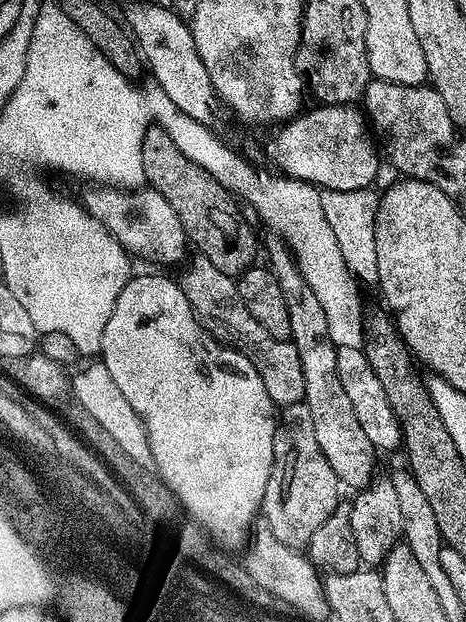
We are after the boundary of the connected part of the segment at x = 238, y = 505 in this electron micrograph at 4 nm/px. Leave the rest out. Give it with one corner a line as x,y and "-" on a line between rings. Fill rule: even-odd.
134,275
125,283
119,298
115,302
115,310
107,322
107,330
103,330
99,356
105,368
111,374
111,378
115,378
115,386
119,386
119,390
123,390
123,398
127,398
127,402
131,402
135,414
139,414
142,422
145,423
147,438
153,455
151,464
152,467
157,467
156,475
165,487
172,485
177,493
181,493
186,504
189,504
189,508
192,508
193,512
197,513
201,520
204,520
205,532
216,537
222,545
235,544
243,539
245,535
246,539
251,532
250,528
248,529
249,523
251,523
251,526
258,519
263,494
267,490
267,482
273,469
273,439
277,429
275,405
271,402
271,398
263,386
263,378
259,378
255,366
251,366
251,362
242,352
238,352
237,349
231,348
228,344
218,340
213,333
202,326
191,310
191,302
187,302
180,283
176,279
168,280
165,276

